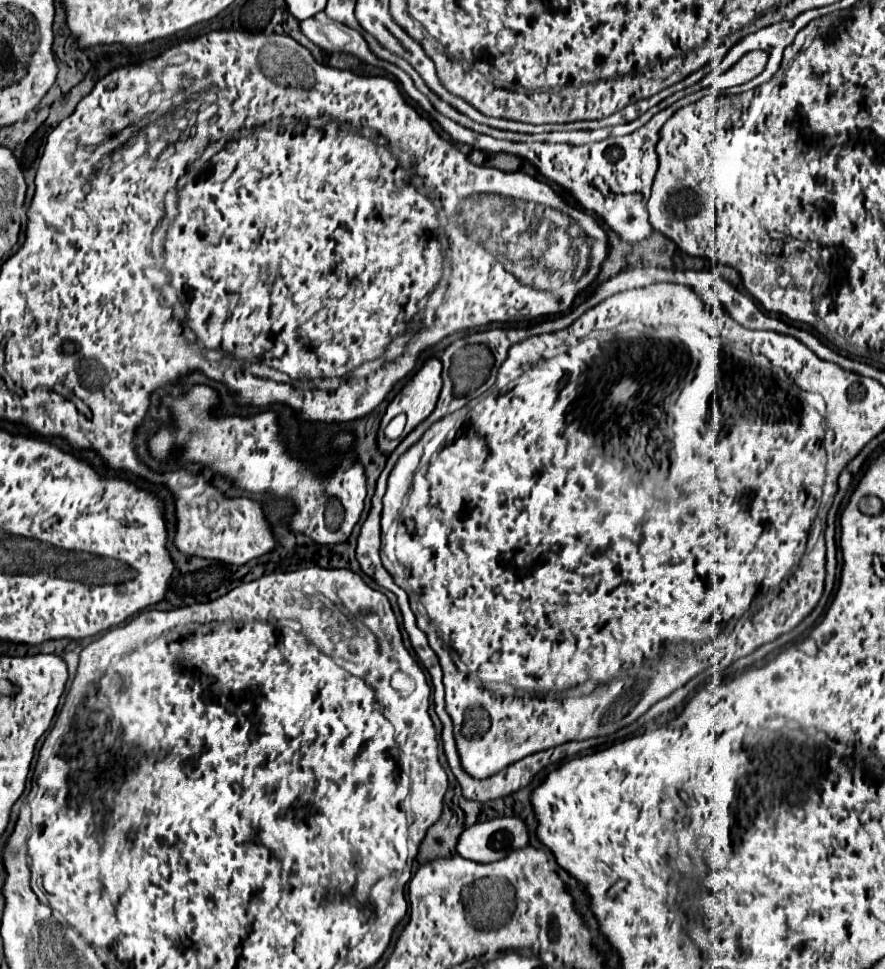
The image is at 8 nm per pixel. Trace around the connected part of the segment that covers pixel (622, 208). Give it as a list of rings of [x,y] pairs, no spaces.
[[[382,61],[376,63],[376,67],[388,71],[390,75],[394,75],[404,93],[414,99],[454,141],[458,143],[466,143],[472,149],[478,151],[486,151],[486,153],[508,153],[508,155],[522,155],[530,165],[534,165],[538,169],[538,173],[556,183],[558,187],[562,187],[564,191],[568,191],[572,195],[572,199],[584,209],[584,211],[592,211],[596,217],[600,217],[622,241],[626,243],[640,243],[644,239],[648,239],[654,229],[648,223],[648,211],[646,211],[646,203],[648,203],[648,195],[658,171],[658,155],[656,155],[656,141],[660,135],[660,127],[670,119],[670,115],[680,109],[684,103],[676,101],[674,105],[670,105],[668,109],[656,113],[644,127],[636,129],[634,133],[626,135],[626,137],[608,137],[604,141],[592,143],[592,145],[560,145],[560,143],[512,143],[512,141],[500,141],[482,133],[474,133],[450,119],[446,119],[444,115],[440,115],[430,101],[414,87],[412,79],[400,71],[396,65]]]

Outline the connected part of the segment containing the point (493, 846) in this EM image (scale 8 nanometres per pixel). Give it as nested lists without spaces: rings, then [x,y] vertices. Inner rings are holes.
[[[498,817],[468,827],[460,835],[458,853],[470,861],[490,863],[526,847],[528,841],[528,825],[520,817]]]

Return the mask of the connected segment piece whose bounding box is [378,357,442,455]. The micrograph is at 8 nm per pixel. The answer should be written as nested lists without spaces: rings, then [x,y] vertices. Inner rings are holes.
[[[430,357],[422,365],[422,369],[402,387],[402,391],[394,397],[394,401],[388,405],[382,417],[382,423],[378,429],[378,447],[384,455],[394,451],[396,445],[400,443],[400,439],[388,439],[384,435],[384,429],[390,423],[390,419],[396,417],[398,413],[406,413],[408,423],[404,429],[404,435],[410,433],[422,419],[426,419],[434,411],[440,395],[440,387],[442,387],[442,363],[440,359]]]

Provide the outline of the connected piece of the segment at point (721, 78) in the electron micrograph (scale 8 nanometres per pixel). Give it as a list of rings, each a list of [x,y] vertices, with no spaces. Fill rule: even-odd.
[[[750,51],[740,61],[736,61],[726,73],[718,75],[718,89],[728,89],[728,87],[742,85],[742,83],[754,79],[756,75],[760,75],[760,71],[766,67],[766,63],[768,63],[766,51]]]

